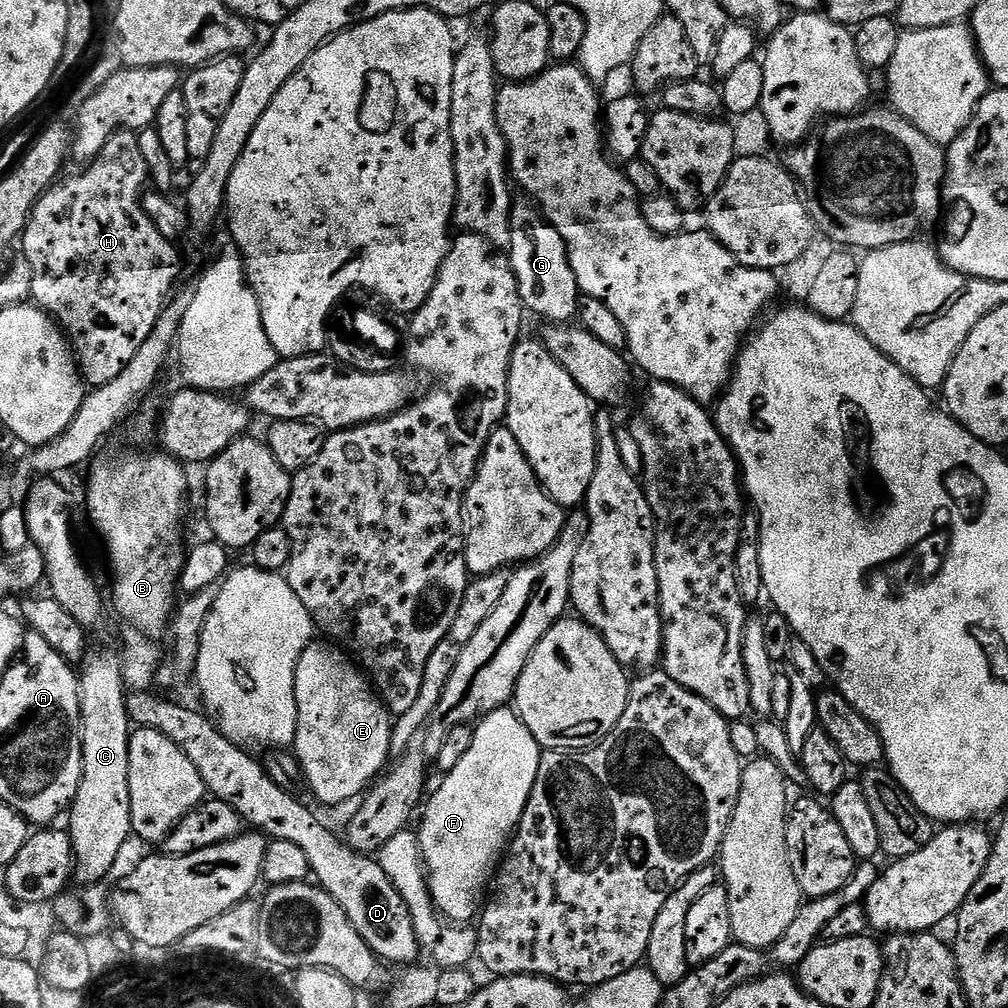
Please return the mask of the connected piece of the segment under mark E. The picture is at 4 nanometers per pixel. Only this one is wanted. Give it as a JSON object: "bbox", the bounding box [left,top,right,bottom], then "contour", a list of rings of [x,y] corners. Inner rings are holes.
{"bbox":[294,643,394,804],"contour":[[[323,643],[308,644],[296,663],[298,722],[294,755],[300,761],[306,788],[308,784],[309,790],[324,804],[344,804],[356,795],[359,797],[385,771],[389,763],[388,756],[392,752],[394,720],[365,673],[358,667],[357,661],[335,643]]]}

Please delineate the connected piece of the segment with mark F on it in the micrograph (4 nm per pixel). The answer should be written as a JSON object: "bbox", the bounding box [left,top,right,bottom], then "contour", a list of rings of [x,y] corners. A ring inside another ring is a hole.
{"bbox":[418,706,541,926],"contour":[[[508,706],[496,708],[475,725],[474,742],[470,742],[470,750],[466,750],[462,762],[458,762],[458,766],[454,766],[454,770],[443,777],[444,781],[433,794],[432,801],[431,796],[427,801],[428,809],[427,804],[423,809],[424,821],[418,827],[420,855],[426,869],[428,889],[432,892],[432,903],[445,921],[464,926],[477,919],[506,849],[520,827],[530,790],[536,781],[541,755],[540,743],[534,734],[530,734],[515,711]]]}

